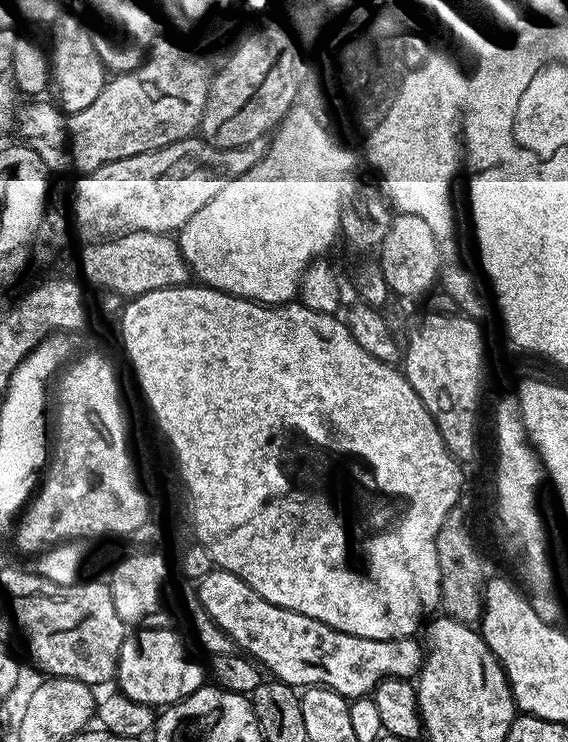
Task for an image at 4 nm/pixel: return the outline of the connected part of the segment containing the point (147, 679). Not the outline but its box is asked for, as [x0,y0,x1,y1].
[115,628,206,706]

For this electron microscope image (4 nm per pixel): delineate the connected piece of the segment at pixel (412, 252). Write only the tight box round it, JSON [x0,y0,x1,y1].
[378,214,441,297]

